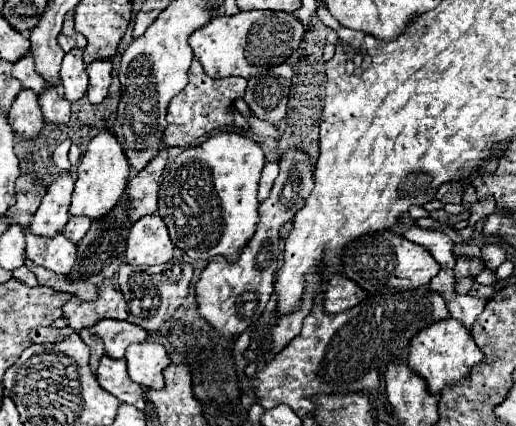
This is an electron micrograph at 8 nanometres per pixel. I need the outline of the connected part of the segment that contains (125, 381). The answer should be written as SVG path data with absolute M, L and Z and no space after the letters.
M103 357L99 361L97 381L99 381L99 385L107 393L115 395L121 403L129 403L129 405L133 405L137 409L145 409L143 389L141 389L141 385L135 385L129 379L125 359L109 359L109 357Z

